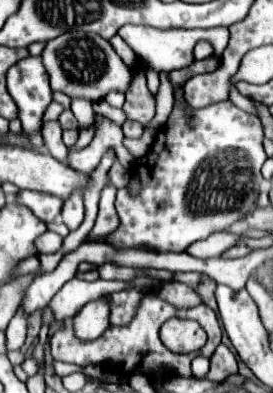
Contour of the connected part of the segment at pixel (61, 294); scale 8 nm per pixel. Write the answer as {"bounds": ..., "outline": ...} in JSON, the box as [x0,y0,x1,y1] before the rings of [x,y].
{"bounds":[50,279,128,321],"outline":[[[70,279],[50,301],[56,317],[62,321],[66,317],[72,317],[76,309],[86,305],[88,301],[94,301],[102,293],[116,293],[128,289],[128,281],[80,281],[80,279]]]}

